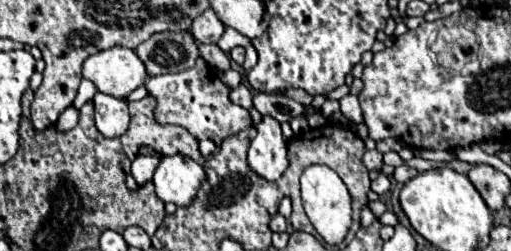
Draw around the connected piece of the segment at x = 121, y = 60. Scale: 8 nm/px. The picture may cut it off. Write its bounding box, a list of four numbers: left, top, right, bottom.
[83,47,147,99]

